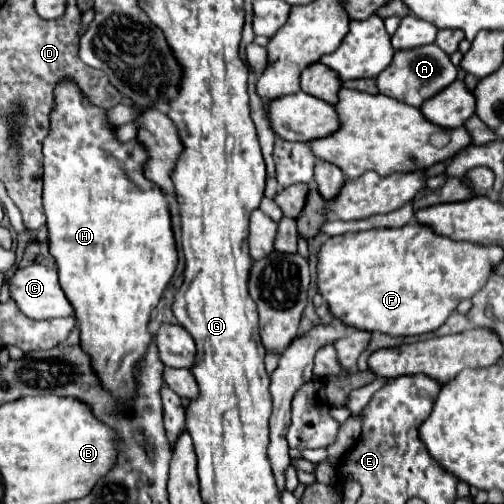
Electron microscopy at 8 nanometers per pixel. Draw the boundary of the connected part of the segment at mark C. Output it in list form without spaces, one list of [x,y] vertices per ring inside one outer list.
[[[43,264],[17,268],[7,282],[11,300],[25,316],[33,320],[73,316],[73,308],[59,286],[55,268]]]

